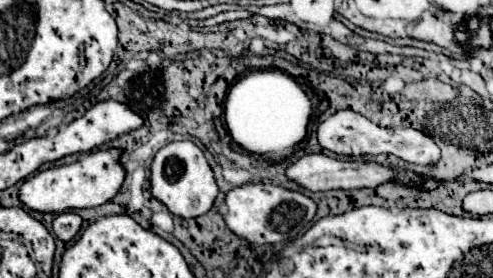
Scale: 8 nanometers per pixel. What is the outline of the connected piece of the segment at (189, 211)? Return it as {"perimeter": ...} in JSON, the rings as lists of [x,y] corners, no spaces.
{"perimeter":[[[173,141],[163,149],[159,149],[151,163],[149,183],[151,183],[151,195],[157,201],[161,201],[173,215],[183,219],[205,215],[219,193],[213,171],[203,151],[193,141]]]}

